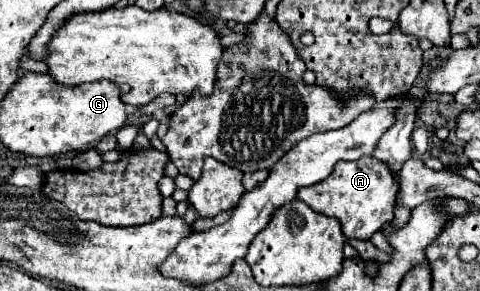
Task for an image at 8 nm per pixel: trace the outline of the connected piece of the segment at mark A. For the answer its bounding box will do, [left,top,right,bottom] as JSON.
[297,157,397,239]

